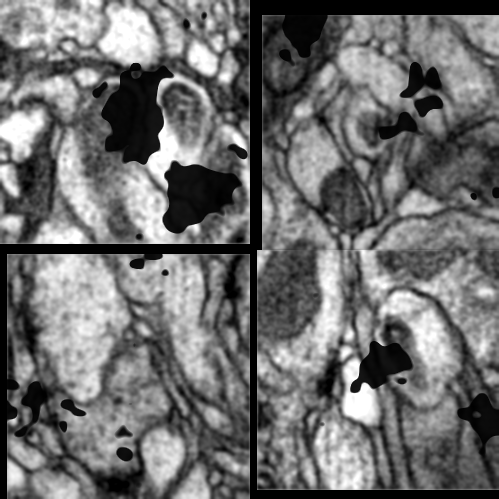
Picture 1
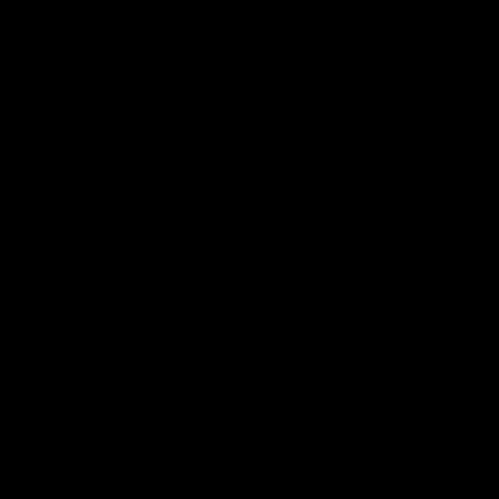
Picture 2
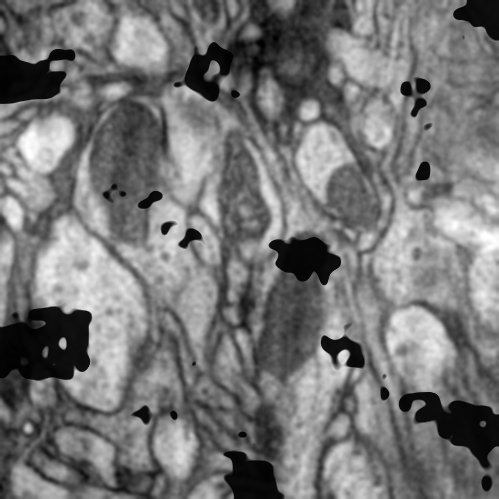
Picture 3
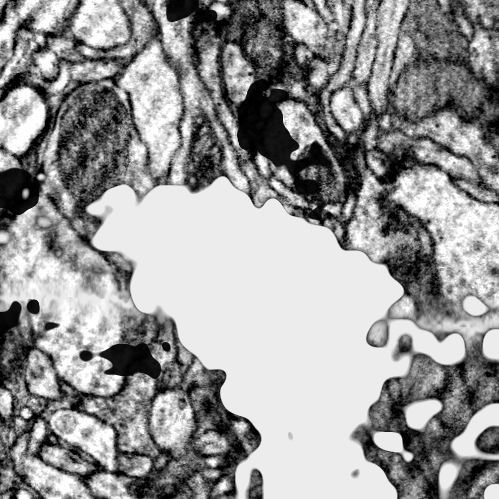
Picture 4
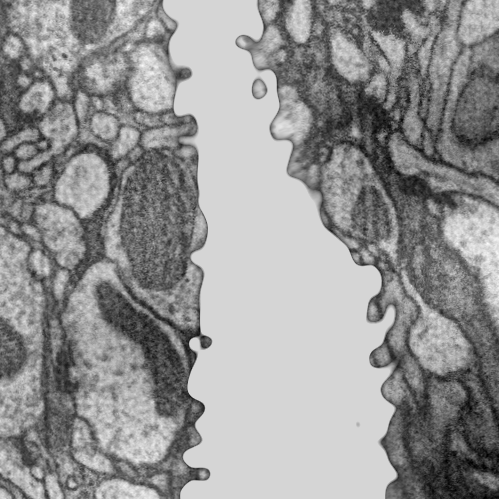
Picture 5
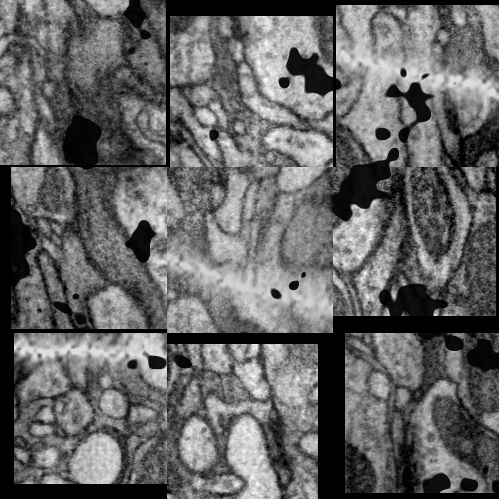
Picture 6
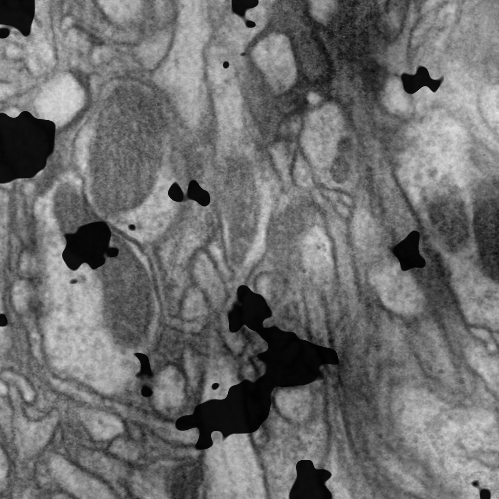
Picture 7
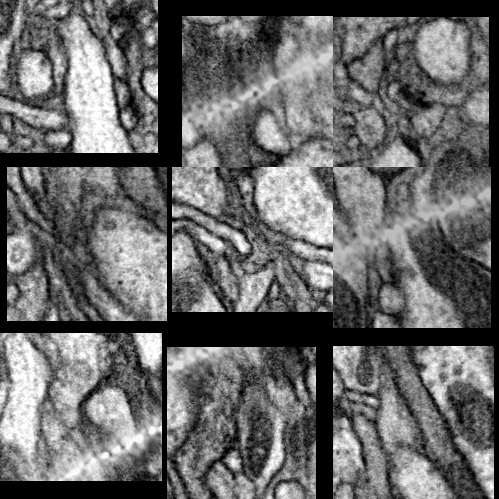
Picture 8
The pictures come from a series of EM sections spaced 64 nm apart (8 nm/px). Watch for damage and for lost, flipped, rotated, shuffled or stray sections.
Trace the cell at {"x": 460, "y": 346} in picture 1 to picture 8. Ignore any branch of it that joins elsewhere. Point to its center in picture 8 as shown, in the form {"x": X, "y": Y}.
{"x": 413, "y": 475}

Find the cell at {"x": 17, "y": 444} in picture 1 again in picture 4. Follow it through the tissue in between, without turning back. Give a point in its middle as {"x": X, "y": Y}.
{"x": 67, "y": 461}

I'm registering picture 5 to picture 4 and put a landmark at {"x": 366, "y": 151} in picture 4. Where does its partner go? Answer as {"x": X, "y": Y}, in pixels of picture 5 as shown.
{"x": 423, "y": 191}

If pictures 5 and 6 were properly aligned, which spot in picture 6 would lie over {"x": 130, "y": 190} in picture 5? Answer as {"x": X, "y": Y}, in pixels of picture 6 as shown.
{"x": 141, "y": 469}

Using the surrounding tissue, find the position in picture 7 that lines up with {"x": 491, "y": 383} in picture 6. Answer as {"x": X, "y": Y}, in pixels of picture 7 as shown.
{"x": 117, "y": 180}

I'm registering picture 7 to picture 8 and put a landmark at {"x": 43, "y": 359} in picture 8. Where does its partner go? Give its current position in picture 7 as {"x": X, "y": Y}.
{"x": 211, "y": 4}

